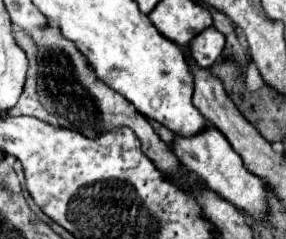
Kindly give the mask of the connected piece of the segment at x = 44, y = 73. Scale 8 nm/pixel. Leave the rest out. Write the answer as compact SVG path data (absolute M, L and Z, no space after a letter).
M54 24L44 26L36 36L36 56L38 56L38 100L50 114L50 122L58 124L62 128L76 130L88 138L100 136L102 132L108 132L112 128L128 126L134 130L138 140L142 142L144 154L154 160L154 164L164 172L180 178L180 162L174 156L174 152L158 138L158 134L152 130L150 122L134 108L132 102L128 102L118 92L112 92L112 88L100 84L96 76L92 76L92 70L88 64L84 64L84 58L80 52L76 52L76 46L68 42L60 28Z

